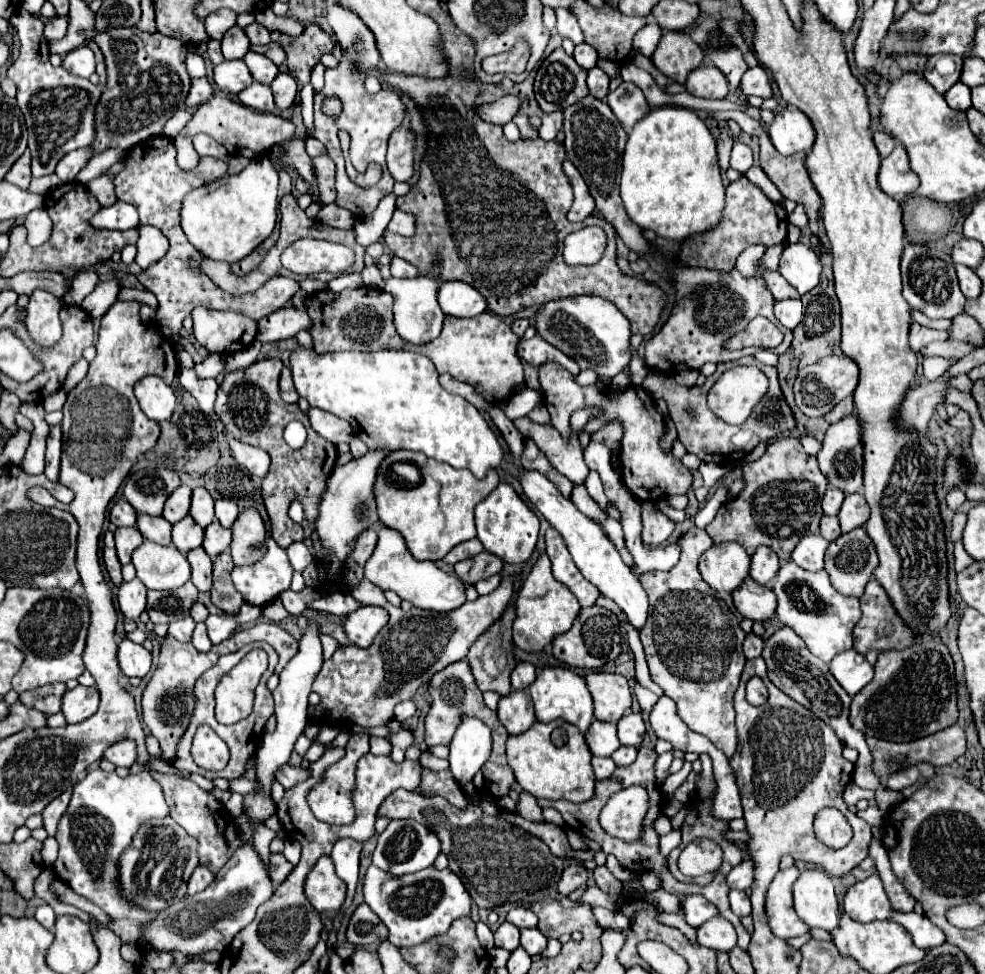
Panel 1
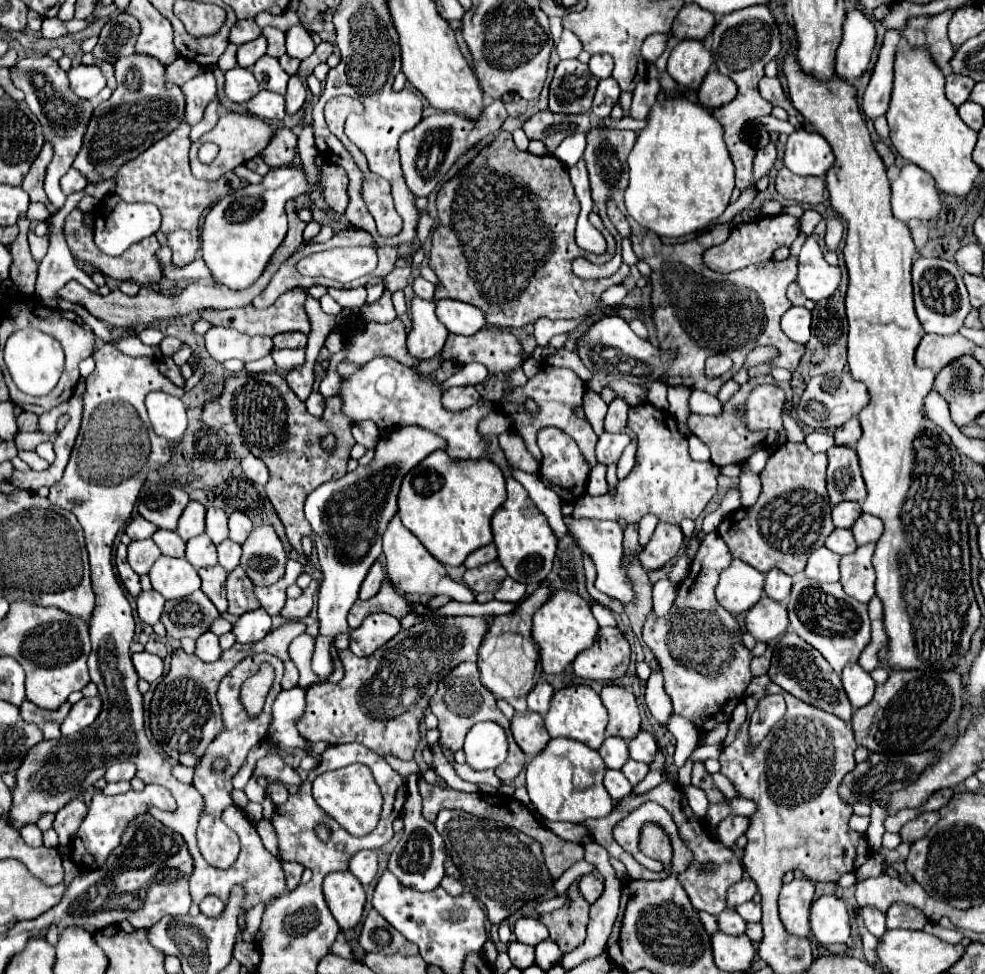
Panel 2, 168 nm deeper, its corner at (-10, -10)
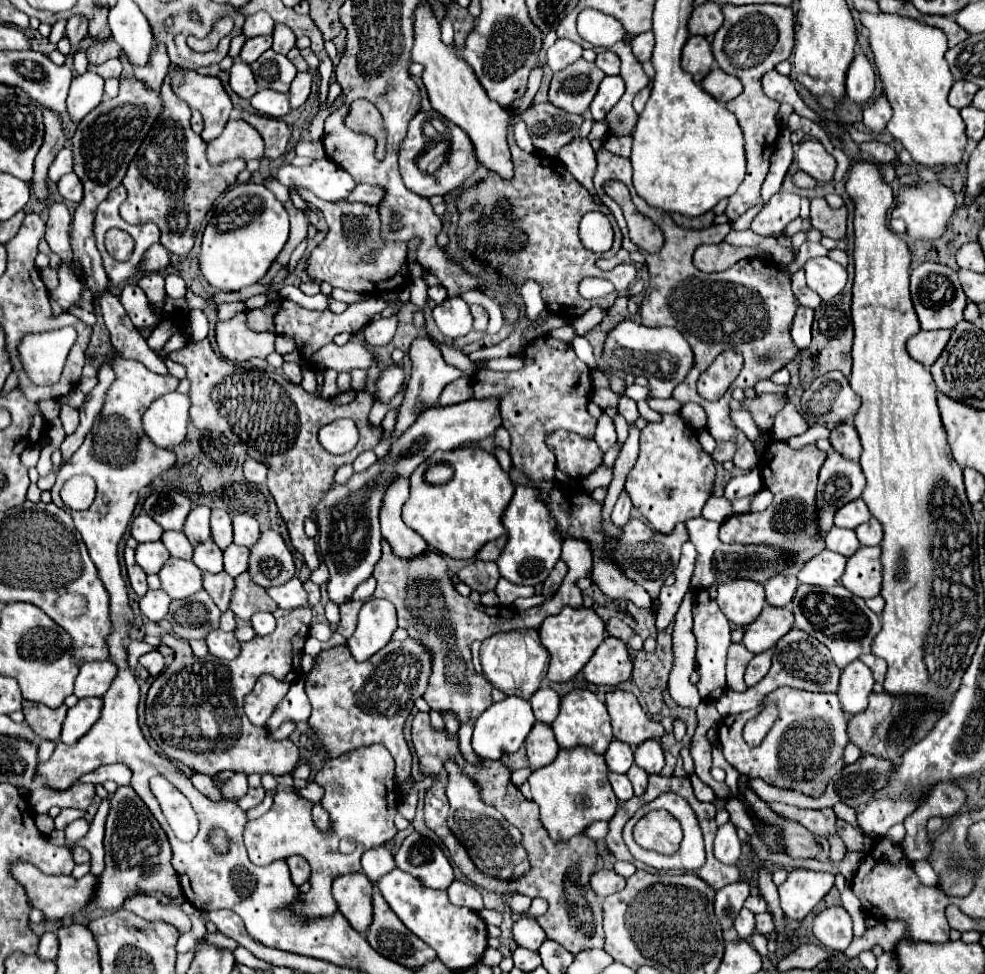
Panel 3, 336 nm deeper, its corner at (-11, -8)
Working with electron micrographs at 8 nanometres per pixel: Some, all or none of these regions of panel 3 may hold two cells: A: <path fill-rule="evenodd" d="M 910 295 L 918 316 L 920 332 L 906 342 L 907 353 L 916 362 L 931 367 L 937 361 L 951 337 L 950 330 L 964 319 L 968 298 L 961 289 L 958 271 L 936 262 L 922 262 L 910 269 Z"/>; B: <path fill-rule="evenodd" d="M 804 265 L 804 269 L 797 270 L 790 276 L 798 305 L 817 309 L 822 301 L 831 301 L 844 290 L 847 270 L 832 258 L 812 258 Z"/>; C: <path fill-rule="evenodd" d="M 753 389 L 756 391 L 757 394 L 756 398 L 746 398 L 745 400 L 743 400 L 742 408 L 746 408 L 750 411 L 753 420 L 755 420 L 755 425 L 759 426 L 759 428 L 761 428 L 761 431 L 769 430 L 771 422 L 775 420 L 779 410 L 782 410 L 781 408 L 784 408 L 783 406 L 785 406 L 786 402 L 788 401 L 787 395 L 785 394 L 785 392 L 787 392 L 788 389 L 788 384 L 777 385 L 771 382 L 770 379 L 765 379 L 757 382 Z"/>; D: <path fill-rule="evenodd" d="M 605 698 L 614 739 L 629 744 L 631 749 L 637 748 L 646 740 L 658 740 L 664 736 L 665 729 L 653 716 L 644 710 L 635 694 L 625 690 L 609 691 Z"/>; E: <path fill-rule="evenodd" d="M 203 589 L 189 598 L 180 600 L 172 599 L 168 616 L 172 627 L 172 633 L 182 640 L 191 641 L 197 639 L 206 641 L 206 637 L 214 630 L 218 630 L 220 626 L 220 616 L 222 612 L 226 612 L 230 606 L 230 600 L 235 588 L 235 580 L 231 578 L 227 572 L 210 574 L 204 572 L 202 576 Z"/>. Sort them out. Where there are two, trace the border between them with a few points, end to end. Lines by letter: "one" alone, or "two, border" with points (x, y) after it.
A: two, border (921, 330), (940, 328), (949, 330)
B: two, border (804, 269), (805, 282), (822, 300)
C: two, border (784, 393), (763, 392), (757, 395)
D: one
E: two, border (204, 588), (212, 600), (221, 612)

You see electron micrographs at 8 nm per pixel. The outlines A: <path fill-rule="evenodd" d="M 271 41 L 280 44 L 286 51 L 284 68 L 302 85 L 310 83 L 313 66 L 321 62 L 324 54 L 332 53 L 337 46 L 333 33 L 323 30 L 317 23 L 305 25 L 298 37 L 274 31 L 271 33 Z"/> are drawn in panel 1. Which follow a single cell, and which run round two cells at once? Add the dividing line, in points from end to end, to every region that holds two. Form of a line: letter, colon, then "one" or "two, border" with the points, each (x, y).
A: one

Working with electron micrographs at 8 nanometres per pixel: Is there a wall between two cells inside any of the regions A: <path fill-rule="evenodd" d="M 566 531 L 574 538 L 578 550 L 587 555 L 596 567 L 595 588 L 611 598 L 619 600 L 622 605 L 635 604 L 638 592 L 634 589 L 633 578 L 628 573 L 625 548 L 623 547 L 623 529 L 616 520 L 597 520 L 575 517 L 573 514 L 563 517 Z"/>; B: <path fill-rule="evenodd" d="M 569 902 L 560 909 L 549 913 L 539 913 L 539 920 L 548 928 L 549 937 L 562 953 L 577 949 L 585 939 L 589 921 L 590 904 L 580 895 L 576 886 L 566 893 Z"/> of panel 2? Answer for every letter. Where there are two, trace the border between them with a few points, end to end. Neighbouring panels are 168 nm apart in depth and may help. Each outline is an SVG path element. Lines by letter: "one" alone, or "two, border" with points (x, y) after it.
A: one
B: one

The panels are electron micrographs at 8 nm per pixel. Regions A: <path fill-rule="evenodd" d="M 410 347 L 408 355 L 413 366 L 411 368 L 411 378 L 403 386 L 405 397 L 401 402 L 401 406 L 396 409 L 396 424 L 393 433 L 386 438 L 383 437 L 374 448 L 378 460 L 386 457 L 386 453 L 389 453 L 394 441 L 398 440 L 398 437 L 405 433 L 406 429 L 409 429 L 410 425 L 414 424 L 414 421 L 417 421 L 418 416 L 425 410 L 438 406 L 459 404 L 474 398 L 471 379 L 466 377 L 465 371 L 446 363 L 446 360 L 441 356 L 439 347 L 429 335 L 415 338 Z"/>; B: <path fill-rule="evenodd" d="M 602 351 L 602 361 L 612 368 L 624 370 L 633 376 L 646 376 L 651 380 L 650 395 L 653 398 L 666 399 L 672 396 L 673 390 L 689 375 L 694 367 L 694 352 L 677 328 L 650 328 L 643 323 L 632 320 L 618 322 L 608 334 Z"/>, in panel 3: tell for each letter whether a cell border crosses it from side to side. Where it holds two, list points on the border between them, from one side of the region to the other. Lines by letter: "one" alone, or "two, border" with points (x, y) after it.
A: two, border (465, 377), (461, 376), (453, 379), (440, 392), (437, 400), (439, 405)
B: one

